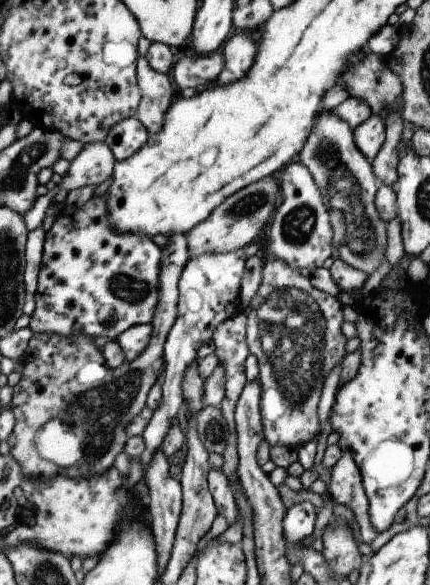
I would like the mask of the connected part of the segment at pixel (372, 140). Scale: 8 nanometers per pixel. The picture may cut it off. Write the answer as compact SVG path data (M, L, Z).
M370 114L362 123L353 127L352 133L358 151L371 162L385 140L384 120L380 115Z

